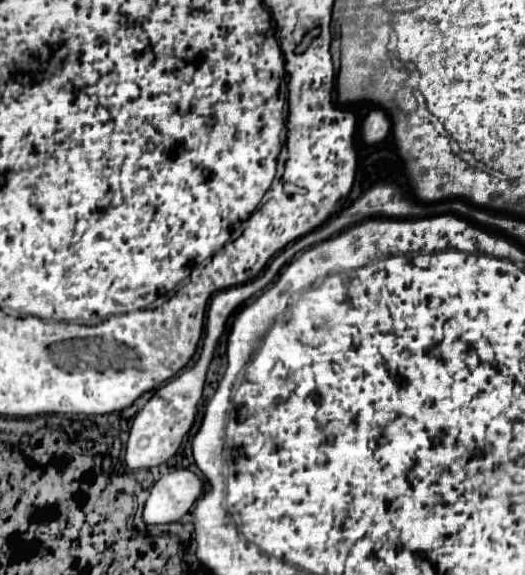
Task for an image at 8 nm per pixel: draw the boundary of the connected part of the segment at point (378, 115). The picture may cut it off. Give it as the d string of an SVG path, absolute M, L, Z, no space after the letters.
M380 108L373 109L373 111L365 117L365 121L363 121L361 137L363 137L363 141L365 141L367 145L377 145L377 143L381 143L381 141L387 137L389 129L391 129L391 125L389 125L387 115L385 115Z

